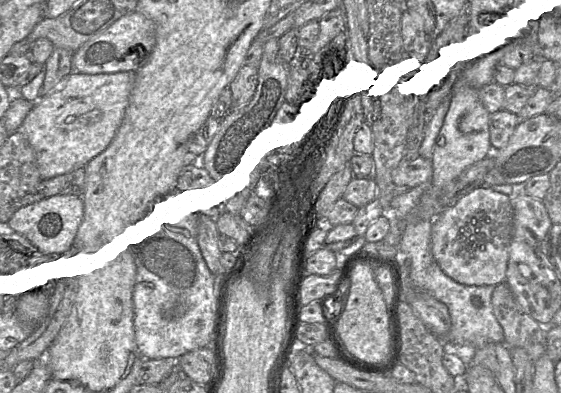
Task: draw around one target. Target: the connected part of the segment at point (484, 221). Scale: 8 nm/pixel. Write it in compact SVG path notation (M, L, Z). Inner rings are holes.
M485 185L473 189L432 221L433 257L443 272L460 284L496 286L506 282L513 216L509 196Z

